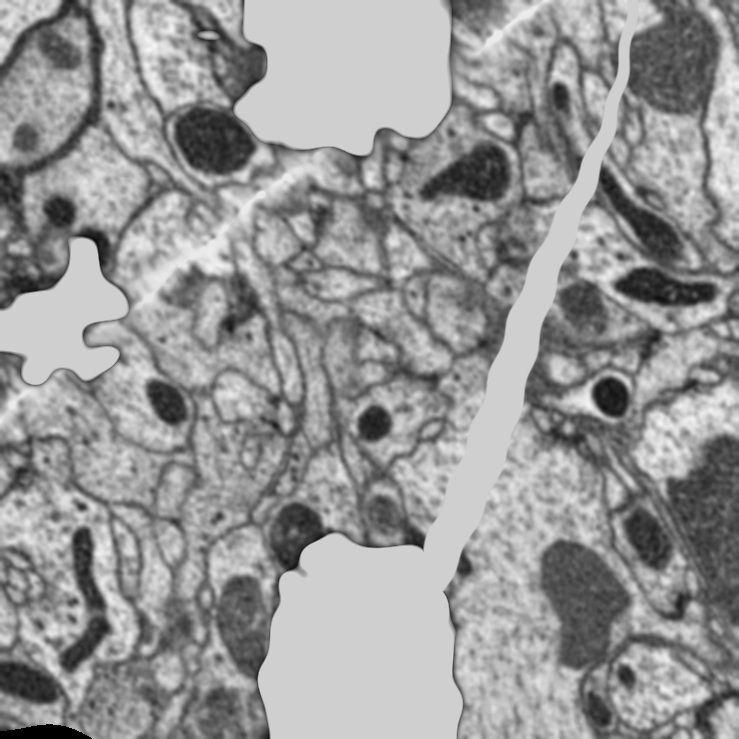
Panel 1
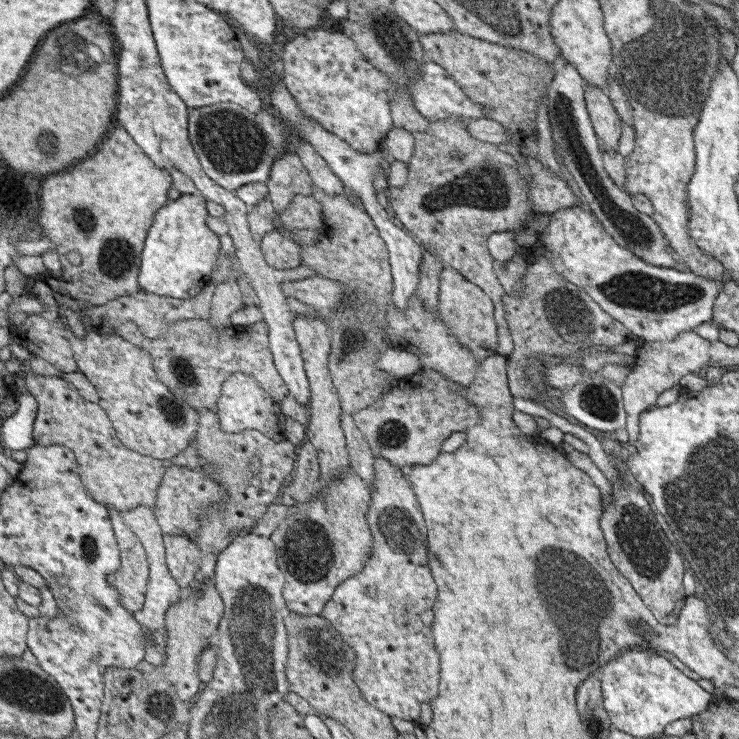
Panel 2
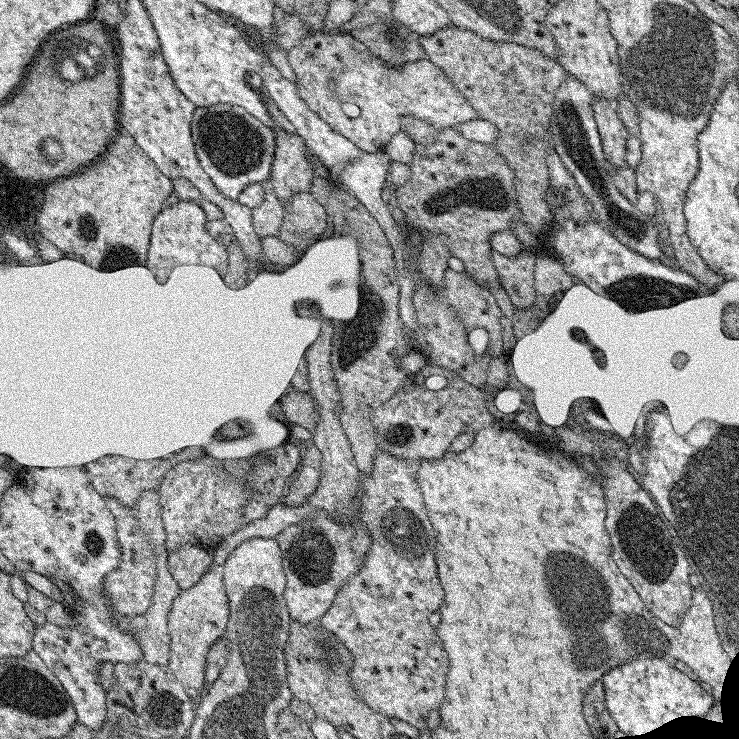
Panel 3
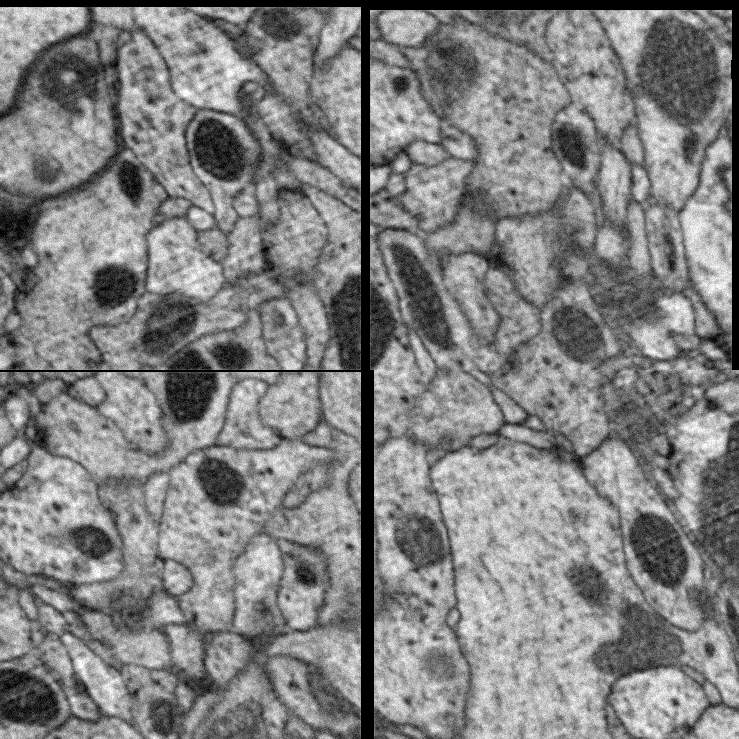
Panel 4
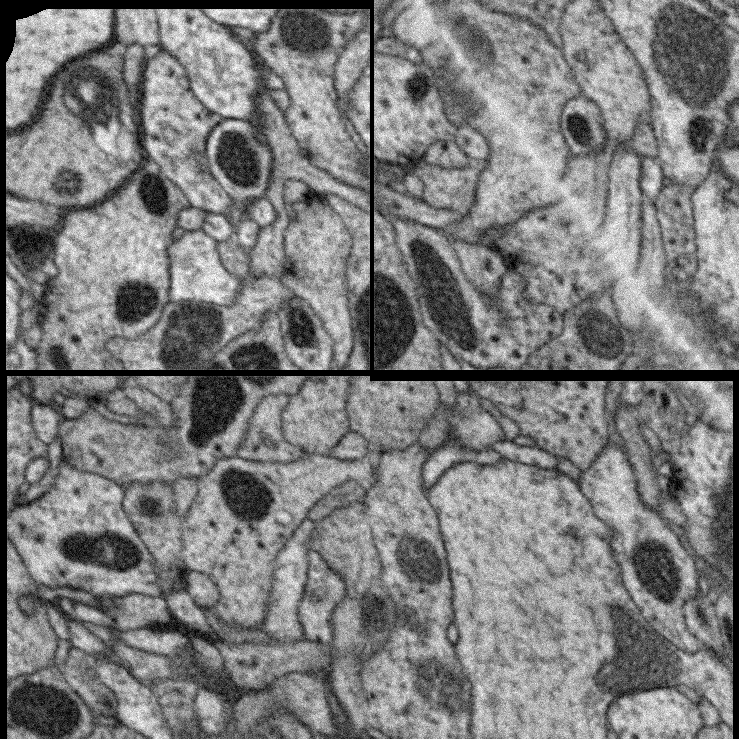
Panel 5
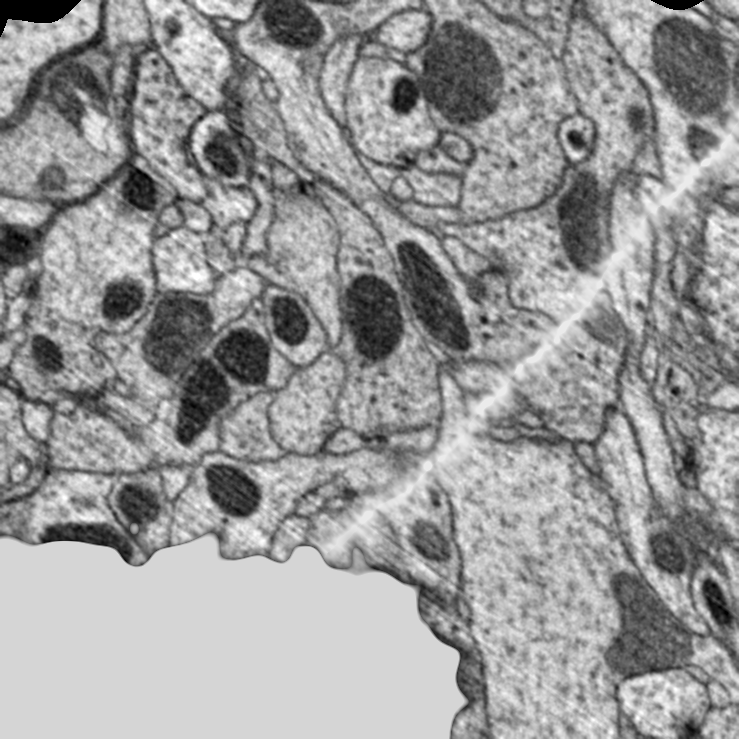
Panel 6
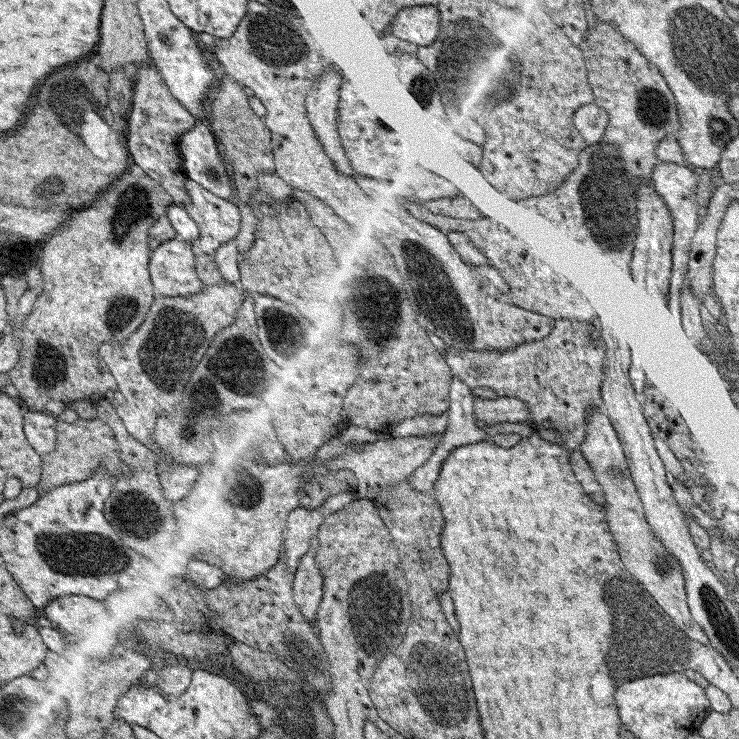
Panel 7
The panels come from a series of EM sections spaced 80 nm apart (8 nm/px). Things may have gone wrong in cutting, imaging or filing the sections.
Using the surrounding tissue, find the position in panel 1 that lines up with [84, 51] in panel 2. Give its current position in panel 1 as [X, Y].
[66, 53]

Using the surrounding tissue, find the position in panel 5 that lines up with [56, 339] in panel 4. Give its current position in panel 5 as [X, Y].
[76, 347]

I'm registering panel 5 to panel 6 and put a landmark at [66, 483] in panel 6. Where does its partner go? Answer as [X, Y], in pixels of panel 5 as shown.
[84, 489]

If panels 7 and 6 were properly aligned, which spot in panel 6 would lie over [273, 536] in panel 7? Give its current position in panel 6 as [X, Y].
[269, 544]

